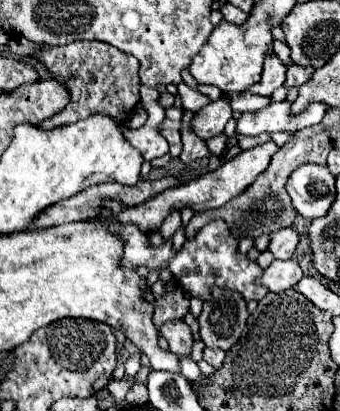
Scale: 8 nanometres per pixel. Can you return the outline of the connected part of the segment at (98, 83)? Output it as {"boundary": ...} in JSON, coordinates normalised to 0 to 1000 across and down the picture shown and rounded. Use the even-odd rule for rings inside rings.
{"boundary":[[[229,102],[200,112],[159,112],[129,127],[106,131],[112,146],[124,146],[159,190],[182,195],[206,219],[206,253],[165,282],[124,297],[124,311],[159,311],[206,297],[229,297],[247,282],[265,282],[276,273],[300,273],[318,282],[347,287],[353,297],[376,297],[388,282],[394,258],[412,243],[406,214],[406,146],[382,131],[365,131],[359,122],[300,107],[300,102]]]}

